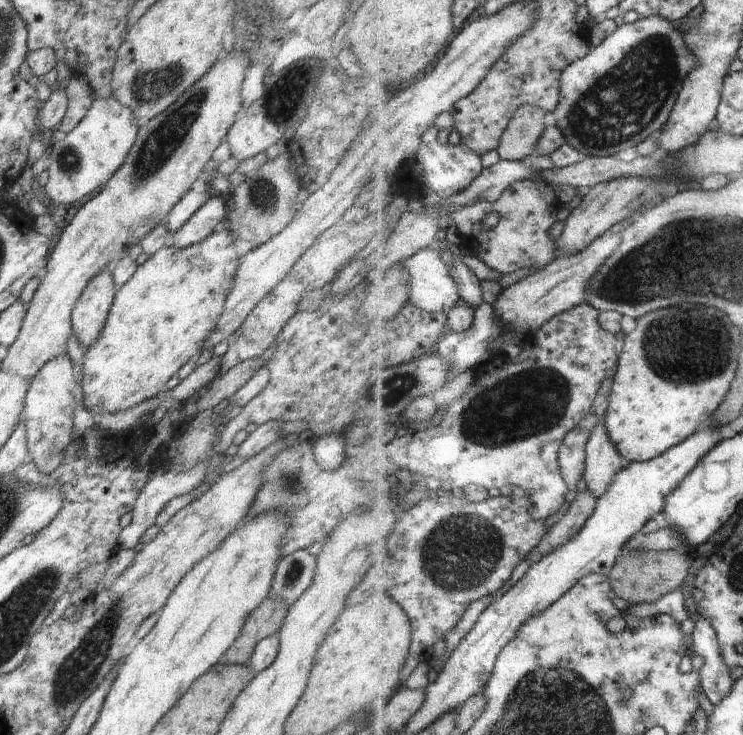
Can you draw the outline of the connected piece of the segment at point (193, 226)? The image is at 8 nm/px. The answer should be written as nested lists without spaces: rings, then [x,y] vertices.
[[[212,196],[200,210],[196,210],[196,214],[193,214],[178,232],[172,234],[173,246],[182,250],[206,240],[214,233],[216,225],[224,220],[227,210],[224,198]]]

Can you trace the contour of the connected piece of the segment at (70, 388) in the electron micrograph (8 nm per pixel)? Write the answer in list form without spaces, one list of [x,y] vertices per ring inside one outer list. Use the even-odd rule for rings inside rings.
[[[68,353],[62,354],[44,364],[28,387],[22,414],[28,461],[34,463],[36,470],[42,474],[52,474],[67,459],[65,452],[73,441],[74,411],[81,407],[78,383],[73,377],[76,372]]]

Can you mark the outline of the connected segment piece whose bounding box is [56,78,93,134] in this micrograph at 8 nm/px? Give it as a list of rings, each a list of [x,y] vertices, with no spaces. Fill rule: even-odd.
[[[73,78],[65,93],[68,104],[64,118],[56,129],[68,134],[86,116],[88,109],[92,106],[93,98],[86,79]]]

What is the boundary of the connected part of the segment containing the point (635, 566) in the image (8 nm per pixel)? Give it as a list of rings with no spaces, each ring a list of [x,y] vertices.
[[[632,550],[626,552],[616,564],[616,568],[609,574],[612,586],[618,597],[628,600],[631,604],[643,604],[646,602],[658,602],[666,594],[676,592],[682,588],[684,580],[690,576],[690,560],[684,556],[684,551],[661,550],[654,552],[642,552],[641,550]]]

